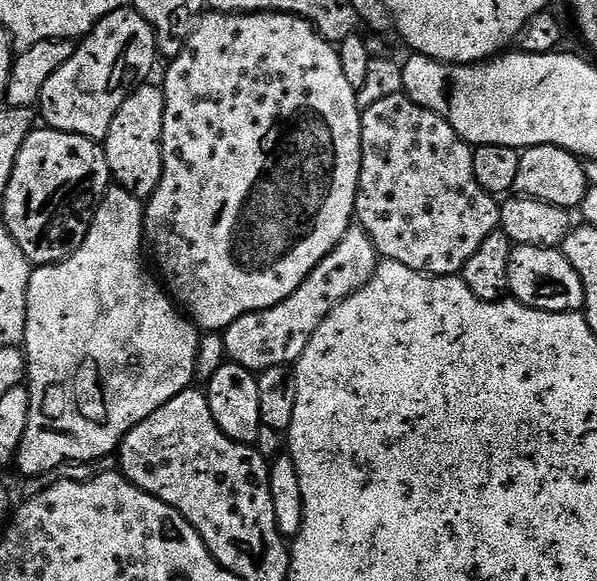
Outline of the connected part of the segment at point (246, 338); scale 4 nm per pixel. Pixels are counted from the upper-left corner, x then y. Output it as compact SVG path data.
M351 224L340 243L332 247L330 254L308 274L300 287L296 287L296 291L292 291L292 295L288 295L288 299L276 303L276 307L240 315L236 323L225 329L222 338L226 344L227 358L255 375L268 367L289 366L298 361L300 355L304 355L304 347L308 347L308 339L316 335L316 327L324 323L327 315L341 301L369 283L379 260L372 239L363 231L361 225Z

